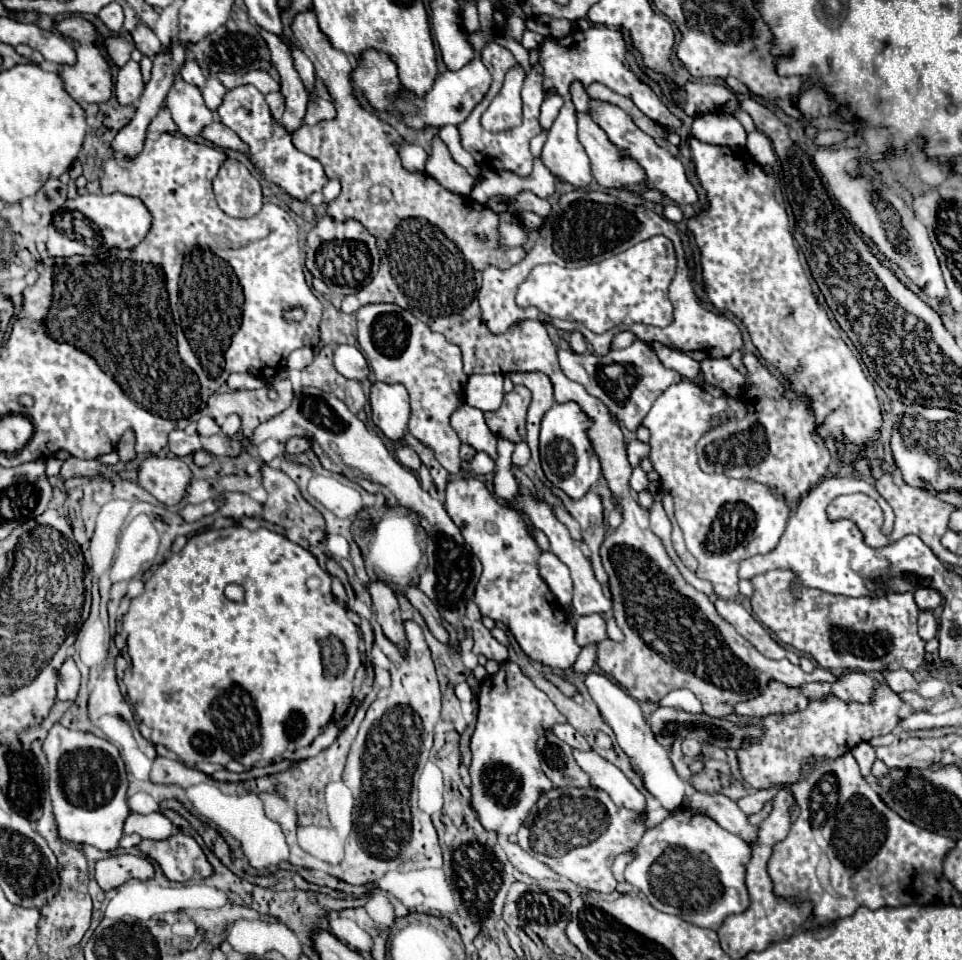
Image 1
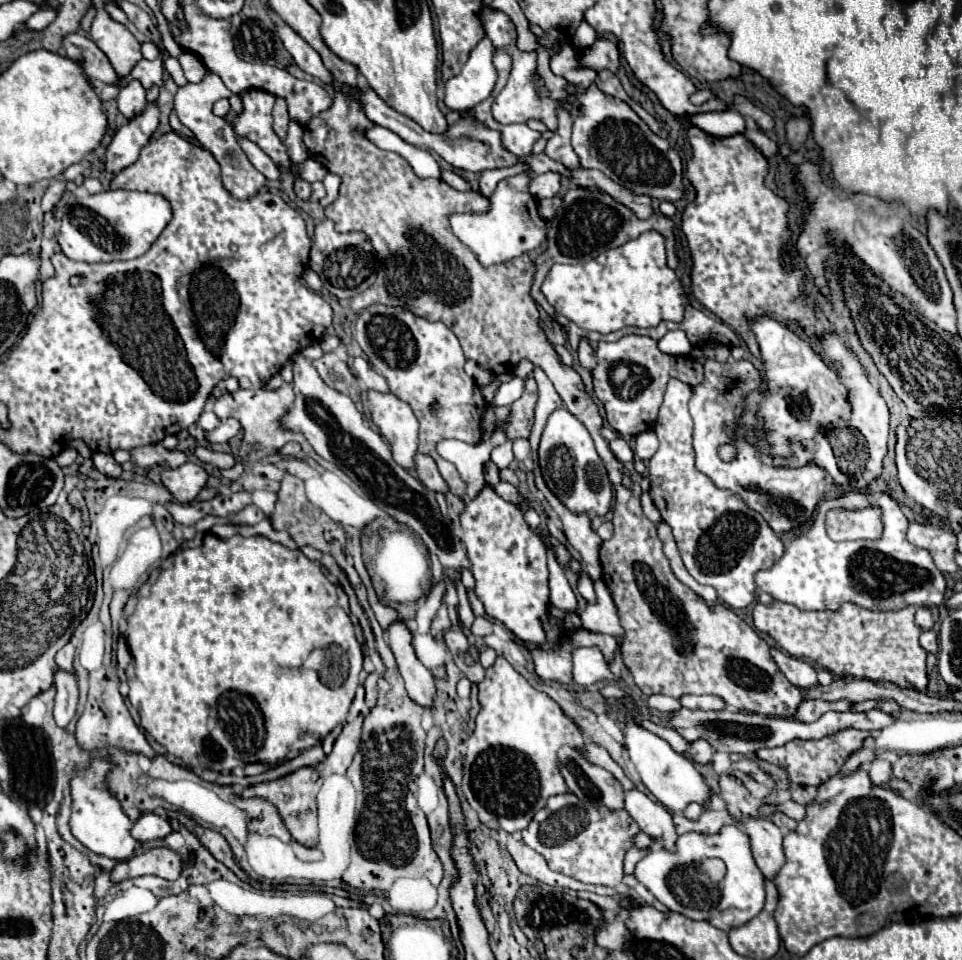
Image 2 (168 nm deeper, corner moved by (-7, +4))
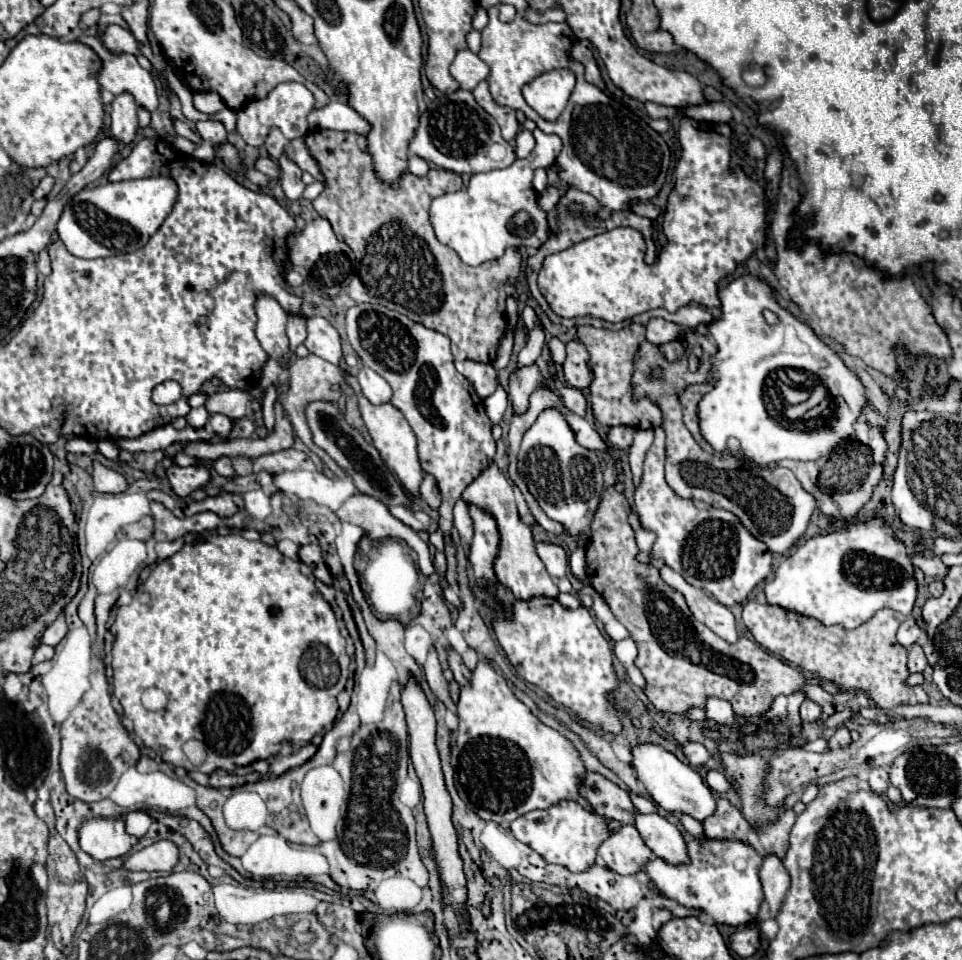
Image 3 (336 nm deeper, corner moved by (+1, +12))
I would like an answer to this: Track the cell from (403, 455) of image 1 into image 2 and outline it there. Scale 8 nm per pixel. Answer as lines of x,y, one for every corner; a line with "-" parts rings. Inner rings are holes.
416,454
414,456
414,470
416,470
416,478
428,488
428,490
434,490
434,492
446,492
448,486
444,482
444,478
440,476
438,468
436,468
436,462
428,456
428,454

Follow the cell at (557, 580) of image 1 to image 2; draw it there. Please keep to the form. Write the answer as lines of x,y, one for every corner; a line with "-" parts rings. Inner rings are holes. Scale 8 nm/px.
580,570
578,572
578,584
576,584
576,588
578,588
578,592
582,594
582,598
586,600
586,602
594,602
594,582
592,582
592,578
586,574
586,570

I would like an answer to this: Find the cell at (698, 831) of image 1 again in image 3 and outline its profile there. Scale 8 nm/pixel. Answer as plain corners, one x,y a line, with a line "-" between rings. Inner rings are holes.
708,838
688,840
688,854
690,864
684,866
668,866
668,862
654,858
644,868
662,896
676,900
682,906
708,912
716,924
742,926
752,922
760,910
760,902
764,900
762,882
758,876
762,856
748,844

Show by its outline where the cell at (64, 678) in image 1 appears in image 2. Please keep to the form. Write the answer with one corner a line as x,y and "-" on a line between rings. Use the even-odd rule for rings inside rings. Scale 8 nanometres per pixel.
66,644
58,654
56,654
56,664
60,670
64,672
70,672
74,676
74,646
72,644

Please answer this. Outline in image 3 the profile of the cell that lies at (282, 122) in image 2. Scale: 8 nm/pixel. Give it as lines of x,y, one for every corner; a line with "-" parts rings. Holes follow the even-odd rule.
272,130
270,136
268,136
268,140
266,140
266,144
264,144
264,148
268,150
268,154
270,154
272,160
278,160
284,154
286,144
288,144
288,140
284,138
284,134
280,134
280,130

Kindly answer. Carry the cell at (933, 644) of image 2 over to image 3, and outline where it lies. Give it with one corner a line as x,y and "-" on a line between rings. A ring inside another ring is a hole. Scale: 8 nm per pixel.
920,644
912,646
912,650
910,650
910,654
908,654
908,672
910,672
910,674
924,672
926,666
928,666
928,662
926,662
926,658
924,658
924,652
922,652

